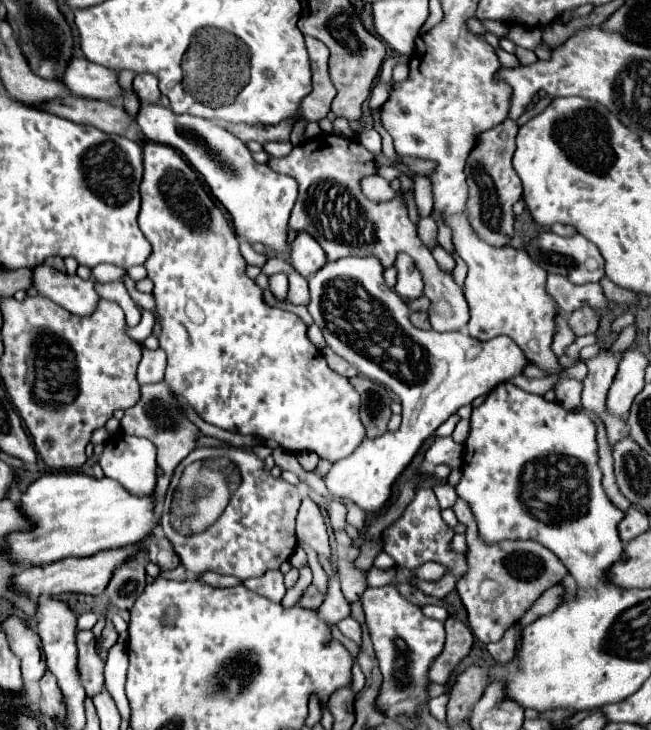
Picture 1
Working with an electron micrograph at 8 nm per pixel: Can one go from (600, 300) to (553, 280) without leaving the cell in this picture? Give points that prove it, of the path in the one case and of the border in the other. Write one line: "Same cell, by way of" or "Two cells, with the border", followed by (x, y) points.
Same cell, by way of (581, 291)

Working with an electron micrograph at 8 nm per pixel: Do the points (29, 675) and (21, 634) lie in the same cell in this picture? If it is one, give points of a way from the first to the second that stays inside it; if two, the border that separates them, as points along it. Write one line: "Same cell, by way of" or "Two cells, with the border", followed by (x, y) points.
Same cell, by way of (35, 655)

